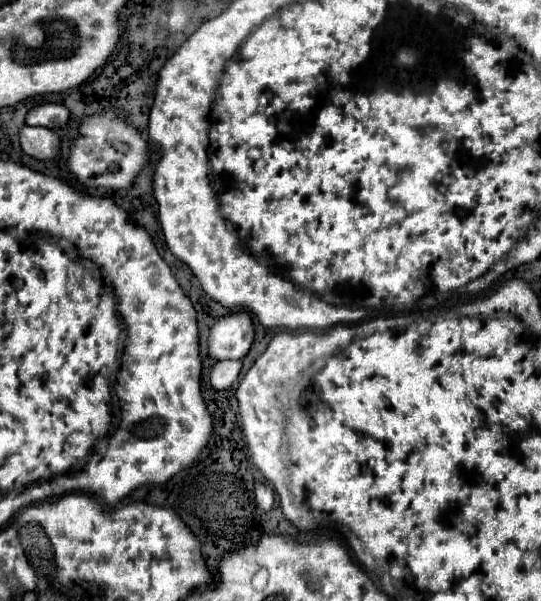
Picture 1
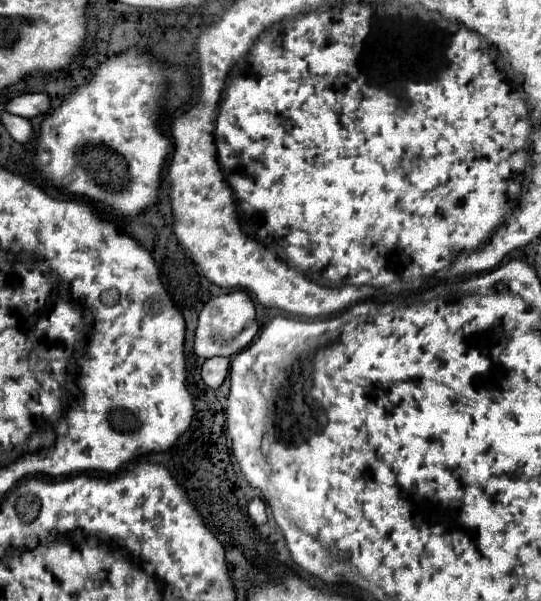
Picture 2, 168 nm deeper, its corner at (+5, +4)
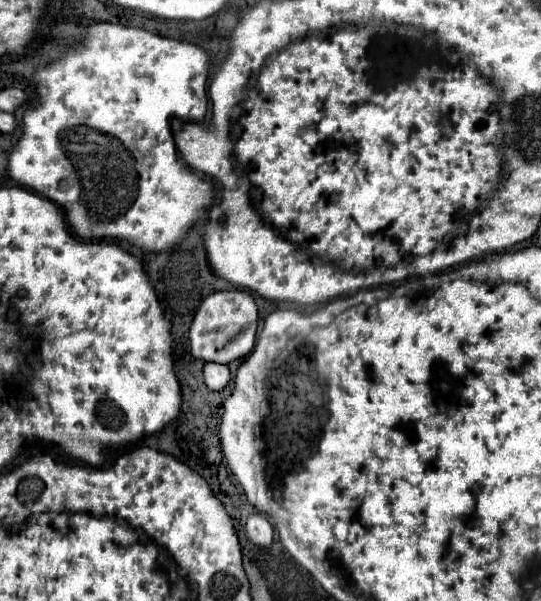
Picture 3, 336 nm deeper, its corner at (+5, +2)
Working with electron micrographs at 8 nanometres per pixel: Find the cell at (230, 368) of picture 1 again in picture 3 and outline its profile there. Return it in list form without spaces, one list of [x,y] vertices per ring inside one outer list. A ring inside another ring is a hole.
[[[205,363],[203,371],[205,371],[205,385],[213,391],[221,391],[231,379],[229,367],[221,363]]]

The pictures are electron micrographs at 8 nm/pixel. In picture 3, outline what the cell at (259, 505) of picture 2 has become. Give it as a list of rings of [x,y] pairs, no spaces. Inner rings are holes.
[[[259,513],[249,515],[245,531],[247,531],[247,539],[253,545],[257,545],[259,549],[269,549],[271,547],[271,543],[273,543],[273,527],[267,521],[265,515],[259,515]]]

